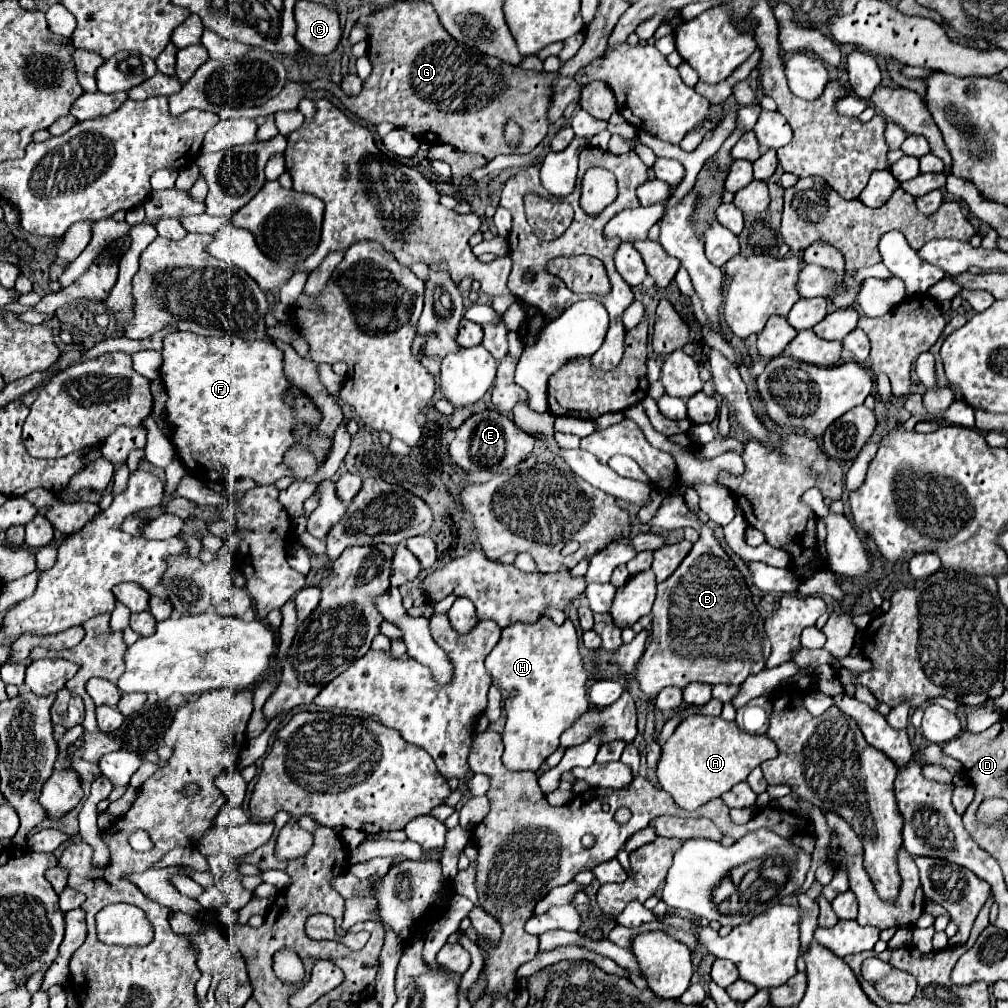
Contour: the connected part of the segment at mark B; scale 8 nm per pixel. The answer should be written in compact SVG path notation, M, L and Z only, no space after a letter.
M672 494L662 502L650 526L666 531L690 526L700 534L700 540L692 546L690 554L684 558L678 570L668 580L658 584L658 596L652 608L652 642L648 644L646 652L642 654L636 666L636 680L648 698L648 714L654 712L656 694L666 686L686 688L692 682L702 682L702 684L712 684L712 686L714 684L742 684L748 676L760 672L768 658L768 638L762 632L764 616L756 610L744 576L740 574L736 564L730 560L730 556L724 552L720 542L714 538L712 530L704 522L700 522L696 514L688 510L688 506L684 504L680 496L672 496Z

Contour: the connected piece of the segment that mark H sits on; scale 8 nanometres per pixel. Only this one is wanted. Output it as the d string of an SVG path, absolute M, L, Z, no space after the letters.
M540 618L534 624L512 624L502 630L500 642L486 658L486 670L492 674L492 684L500 688L506 708L506 728L504 728L504 754L502 762L512 772L530 770L536 772L544 764L544 760L560 746L560 734L576 722L584 710L590 708L586 686L588 672L584 670L582 658L578 654L578 636L570 618L564 620L562 626L556 626L548 618Z

